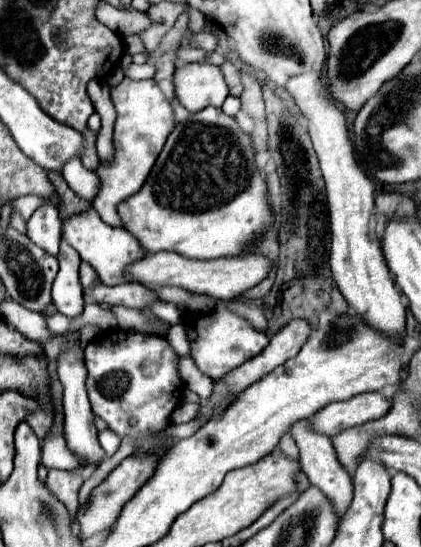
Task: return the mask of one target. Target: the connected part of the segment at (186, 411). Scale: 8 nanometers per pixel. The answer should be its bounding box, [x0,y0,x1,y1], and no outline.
[171,402,199,424]

